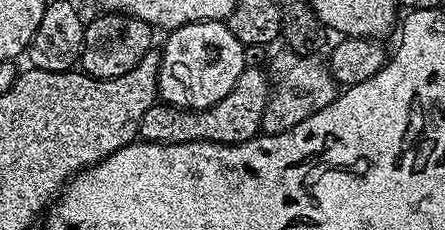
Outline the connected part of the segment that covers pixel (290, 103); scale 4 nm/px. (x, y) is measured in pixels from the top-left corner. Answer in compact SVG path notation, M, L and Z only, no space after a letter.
M280 48L280 51L272 58L272 63L266 66L270 75L270 93L266 110L262 116L261 131L265 134L277 134L278 132L286 132L290 128L294 128L294 124L302 124L302 120L306 120L306 116L314 116L314 112L322 112L322 108L334 101L338 93L338 84L332 79L332 73L328 70L327 61L321 60L319 57L310 54L295 54L287 48Z

